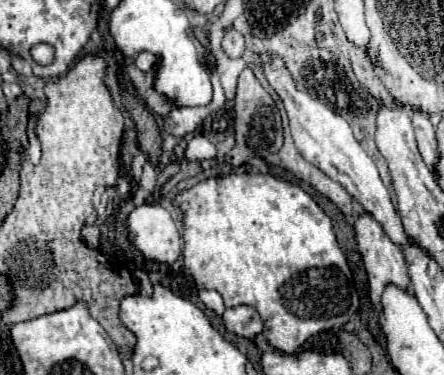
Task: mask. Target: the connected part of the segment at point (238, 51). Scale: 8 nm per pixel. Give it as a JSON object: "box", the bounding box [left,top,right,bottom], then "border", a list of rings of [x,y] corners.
{"box":[222,27,244,57],"border":[[[230,27],[222,39],[222,51],[228,55],[228,57],[242,57],[242,49],[244,49],[244,35]]]}

